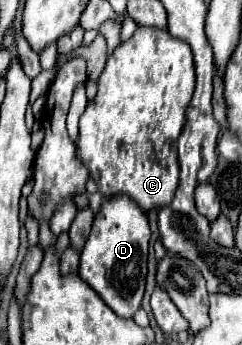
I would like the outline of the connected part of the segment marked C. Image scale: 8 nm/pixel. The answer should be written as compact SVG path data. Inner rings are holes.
M137 27L133 37L111 53L97 83L99 91L79 119L77 159L89 169L101 195L127 195L137 201L143 211L169 205L179 184L179 161L174 145L181 125L185 125L185 109L195 89L195 67L189 45L171 37L165 29Z

